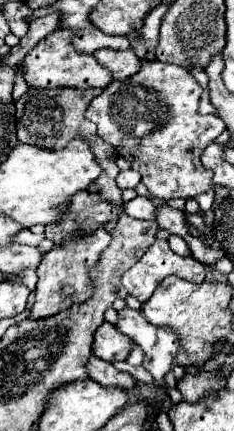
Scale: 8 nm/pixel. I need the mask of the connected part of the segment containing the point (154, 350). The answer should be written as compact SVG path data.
M124 307L118 311L118 331L128 335L132 341L136 341L144 351L144 367L152 373L156 379L156 385L166 387L164 375L172 371L172 361L178 351L178 339L176 333L168 327L154 327L150 325L144 315L136 309Z

